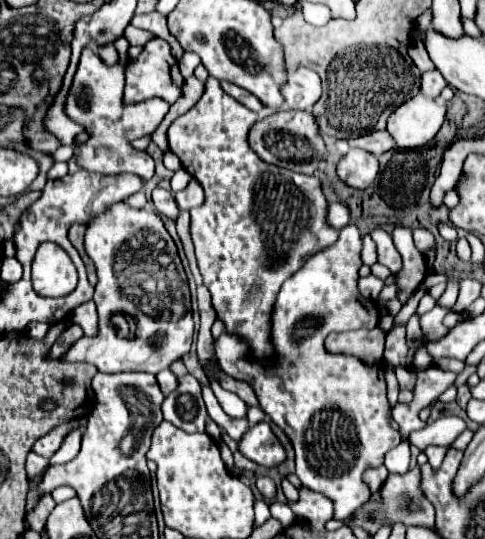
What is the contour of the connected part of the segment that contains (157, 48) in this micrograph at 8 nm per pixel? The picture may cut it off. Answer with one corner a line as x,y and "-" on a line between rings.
152,38
144,44
140,56
126,64
126,90
124,90
124,102
142,102
148,98
162,98
168,104
174,104
178,100
178,94
182,94
184,78
178,70
176,58
170,54
168,42
162,38

